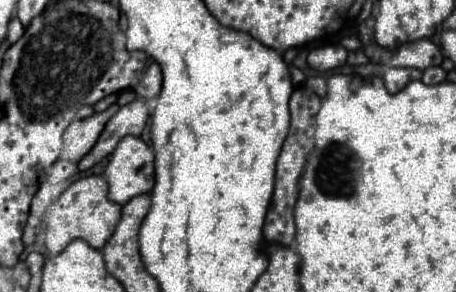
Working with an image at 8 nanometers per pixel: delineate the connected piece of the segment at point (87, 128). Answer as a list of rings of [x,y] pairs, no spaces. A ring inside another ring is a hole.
[[[110,105],[102,113],[94,113],[88,119],[72,121],[68,129],[64,131],[64,145],[62,145],[62,157],[68,161],[80,161],[92,147],[94,141],[100,137],[106,121],[118,111],[118,105]]]

